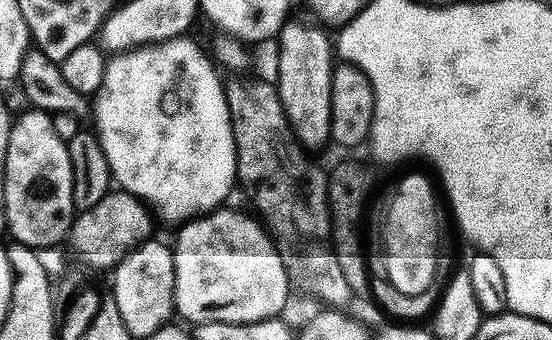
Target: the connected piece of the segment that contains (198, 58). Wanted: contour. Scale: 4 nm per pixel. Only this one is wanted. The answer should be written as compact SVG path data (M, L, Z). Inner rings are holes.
M166 38L158 44L112 53L103 67L102 85L93 95L94 129L118 189L153 208L156 219L164 218L174 224L182 224L222 207L231 189L237 186L235 137L227 97L223 95L224 83L219 82L202 48L187 38Z

